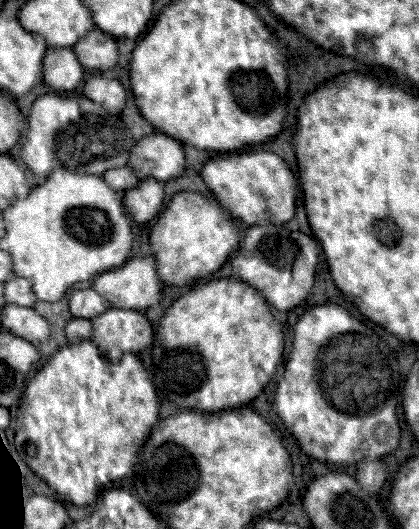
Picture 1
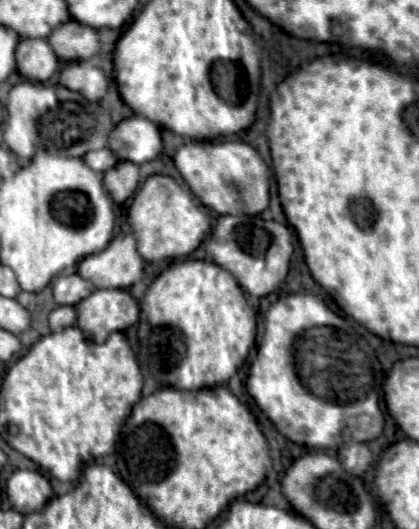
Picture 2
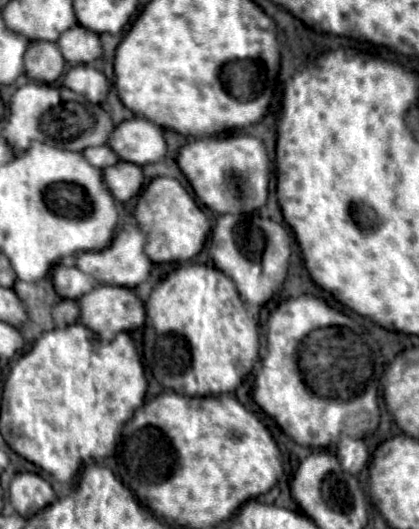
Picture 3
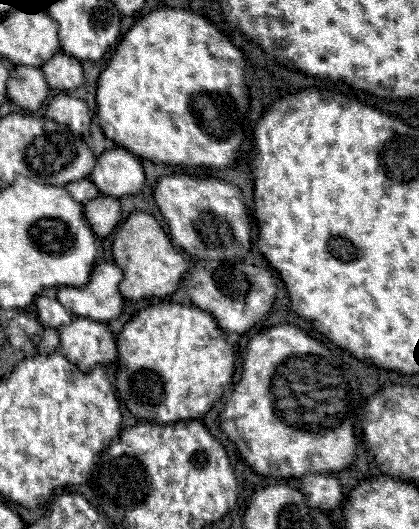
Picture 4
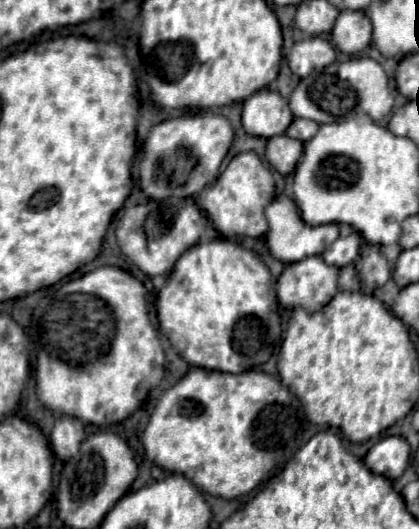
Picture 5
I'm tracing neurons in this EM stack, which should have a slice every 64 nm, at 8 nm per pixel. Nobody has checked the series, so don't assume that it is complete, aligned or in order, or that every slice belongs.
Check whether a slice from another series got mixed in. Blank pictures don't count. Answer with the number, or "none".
none

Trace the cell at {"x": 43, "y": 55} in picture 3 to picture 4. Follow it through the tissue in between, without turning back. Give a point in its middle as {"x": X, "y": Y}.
{"x": 26, "y": 87}

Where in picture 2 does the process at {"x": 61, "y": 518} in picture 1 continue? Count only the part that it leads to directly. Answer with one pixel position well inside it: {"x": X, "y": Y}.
{"x": 28, "y": 491}

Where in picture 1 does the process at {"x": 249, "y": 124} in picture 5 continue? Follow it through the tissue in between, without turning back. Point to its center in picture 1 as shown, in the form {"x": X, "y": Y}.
{"x": 161, "y": 156}

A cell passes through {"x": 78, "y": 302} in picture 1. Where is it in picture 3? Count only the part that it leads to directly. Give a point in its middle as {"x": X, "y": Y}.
{"x": 71, "y": 283}

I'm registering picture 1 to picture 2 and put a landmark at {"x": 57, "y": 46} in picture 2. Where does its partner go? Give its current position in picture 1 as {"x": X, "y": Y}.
{"x": 82, "y": 54}

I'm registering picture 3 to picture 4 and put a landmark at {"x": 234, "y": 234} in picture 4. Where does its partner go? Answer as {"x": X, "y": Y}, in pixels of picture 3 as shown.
{"x": 252, "y": 185}

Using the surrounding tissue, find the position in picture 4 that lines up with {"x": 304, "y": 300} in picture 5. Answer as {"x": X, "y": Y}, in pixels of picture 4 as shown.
{"x": 92, "y": 357}

